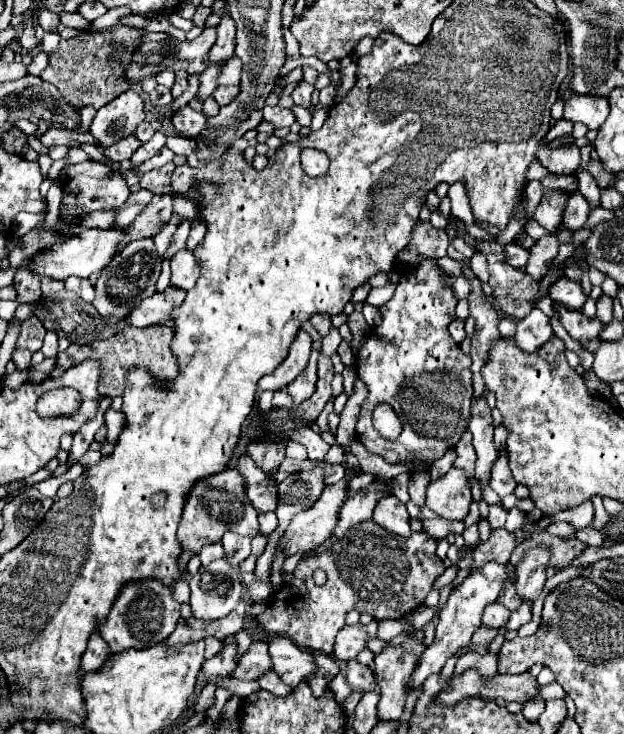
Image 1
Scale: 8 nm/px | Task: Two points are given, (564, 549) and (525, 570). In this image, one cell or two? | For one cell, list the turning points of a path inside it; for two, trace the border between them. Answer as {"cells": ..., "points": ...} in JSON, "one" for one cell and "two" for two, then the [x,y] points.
{"cells":"two","points":[[513,567],[524,557],[527,549],[535,548],[539,545],[549,548],[549,566]]}

